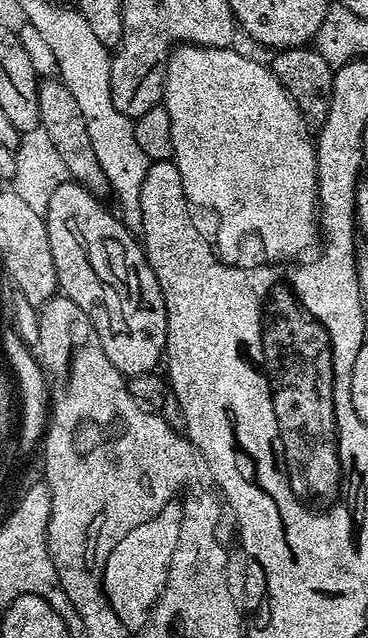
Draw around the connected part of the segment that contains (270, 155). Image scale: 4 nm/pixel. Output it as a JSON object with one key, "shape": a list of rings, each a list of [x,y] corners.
{"shape":[[[182,43],[171,50],[171,56],[167,58],[167,75],[163,79],[163,100],[161,104],[164,109],[169,111],[169,123],[173,123],[173,151],[175,152],[173,160],[188,202],[192,206],[198,207],[200,205],[203,209],[212,209],[215,212],[215,217],[219,220],[219,231],[217,239],[215,238],[217,249],[228,262],[251,263],[258,259],[263,263],[287,263],[292,259],[302,258],[304,256],[302,253],[314,241],[317,241],[317,206],[319,204],[317,145],[313,140],[312,130],[299,113],[299,107],[295,104],[295,100],[287,94],[285,87],[271,72],[270,68],[264,62],[262,65],[261,62],[254,61],[253,58],[246,57],[245,54],[238,53],[237,50],[238,48],[235,47],[210,49],[204,45],[185,45]]]}

